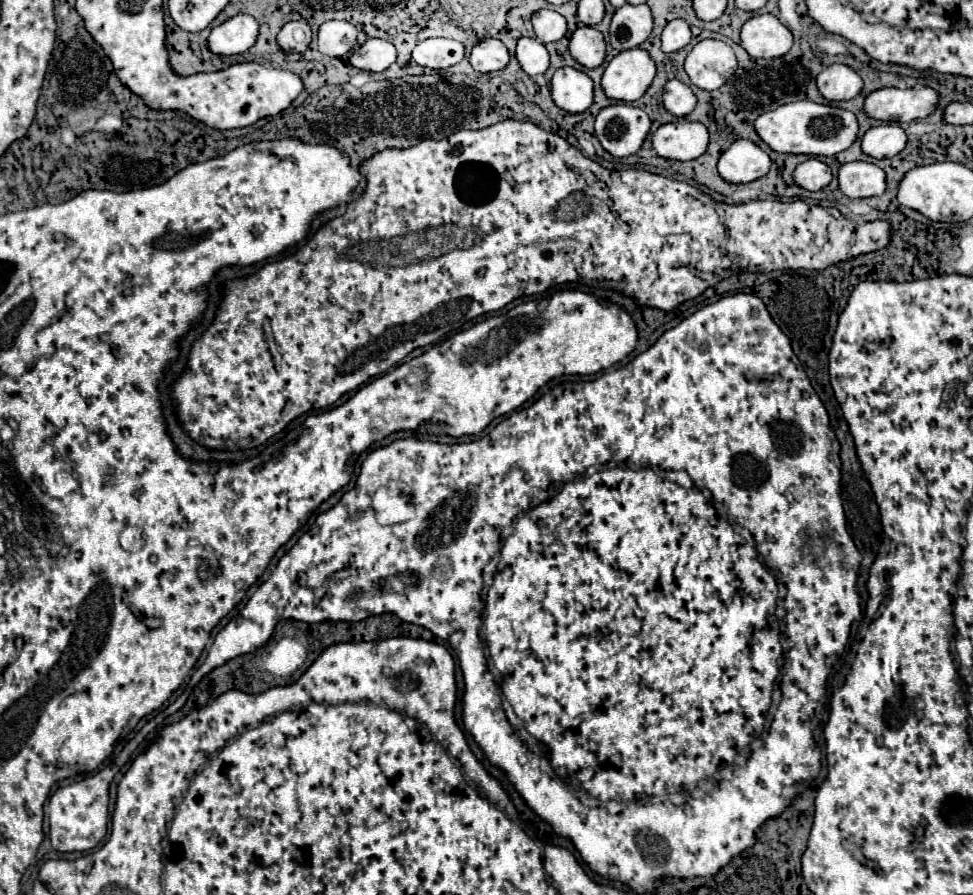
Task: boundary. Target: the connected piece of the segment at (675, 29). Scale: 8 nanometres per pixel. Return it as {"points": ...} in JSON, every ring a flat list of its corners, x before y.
{"points":[[672,20,666,24,666,28,662,30,662,50,666,54,672,54,680,48,684,48,690,42,690,26,684,20]]}

